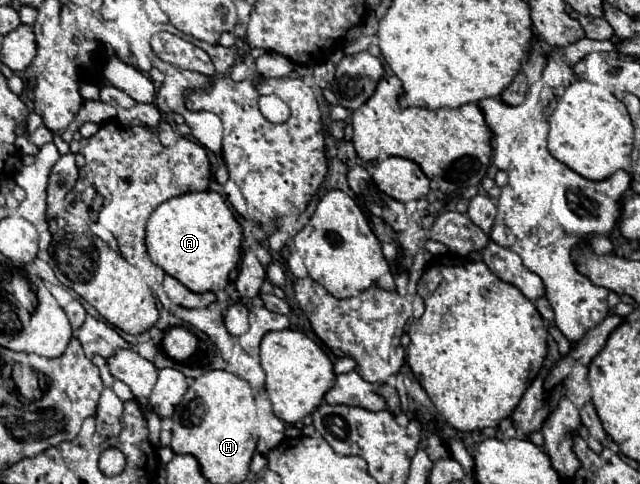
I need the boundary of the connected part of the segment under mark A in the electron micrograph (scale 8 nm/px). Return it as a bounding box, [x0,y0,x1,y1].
[146,192,240,292]

